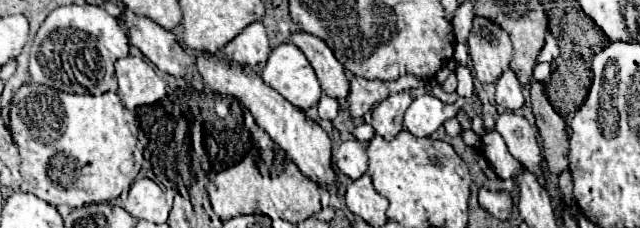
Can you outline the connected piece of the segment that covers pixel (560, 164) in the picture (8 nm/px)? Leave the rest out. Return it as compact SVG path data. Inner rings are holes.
M531 81L531 105L533 115L537 119L537 129L543 139L543 155L547 161L547 169L555 175L567 169L567 151L569 151L569 135L565 131L563 117L551 107L545 97L543 83Z

